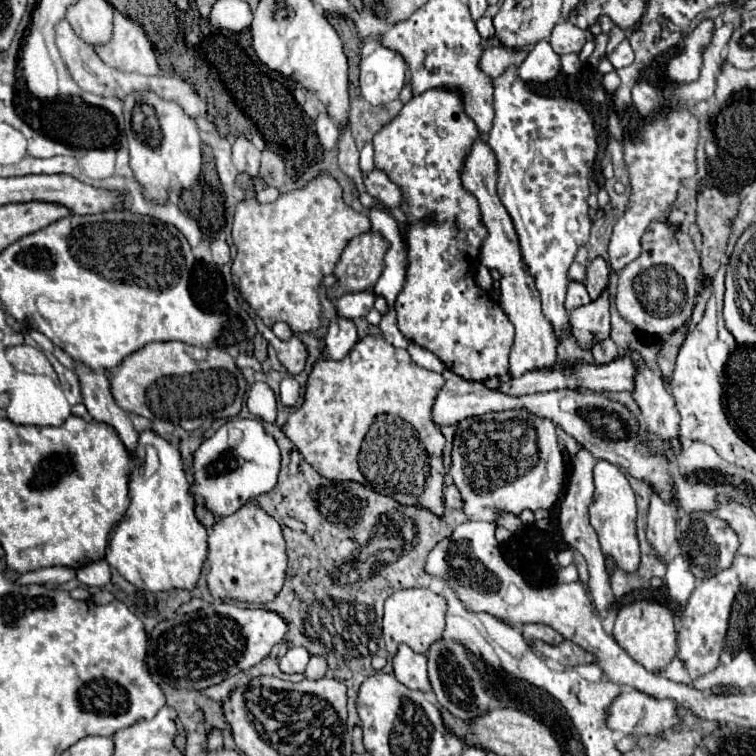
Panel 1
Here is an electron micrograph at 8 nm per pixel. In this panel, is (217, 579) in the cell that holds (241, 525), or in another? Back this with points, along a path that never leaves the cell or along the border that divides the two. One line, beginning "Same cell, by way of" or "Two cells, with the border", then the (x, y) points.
Same cell, by way of (225, 551)

